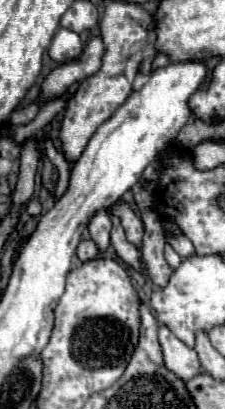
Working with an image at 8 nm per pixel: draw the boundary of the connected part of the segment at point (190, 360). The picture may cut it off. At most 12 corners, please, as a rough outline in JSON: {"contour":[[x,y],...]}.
{"contour":[[159,327],[165,367],[181,381],[201,373],[195,349]]}

